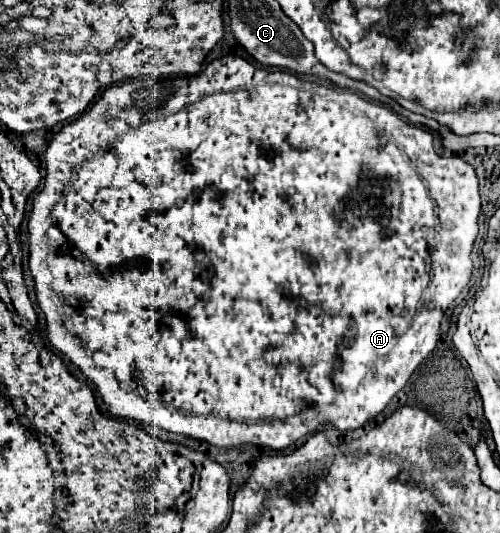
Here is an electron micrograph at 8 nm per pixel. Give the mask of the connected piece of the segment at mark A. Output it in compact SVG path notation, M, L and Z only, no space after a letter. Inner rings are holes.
M226 55L220 59L210 61L198 75L174 75L174 77L144 77L144 79L132 79L126 83L116 83L108 87L102 93L102 99L92 105L88 113L78 117L76 121L64 125L50 141L44 157L46 157L46 183L44 189L36 195L28 231L30 231L30 271L36 283L36 299L40 309L46 315L46 331L50 343L62 351L98 389L102 401L108 407L108 413L114 417L128 417L144 423L158 425L166 431L202 439L214 447L238 447L238 445L256 445L256 447L268 447L268 449L286 449L294 445L300 437L318 433L326 427L332 427L334 431L346 435L364 423L372 421L382 413L382 409L390 403L390 399L408 383L410 375L416 371L416 367L430 355L430 351L436 347L440 340L440 322L450 303L462 293L462 289L468 285L474 273L474 261L472 261L472 247L478 233L478 215L480 215L480 193L478 193L478 177L474 173L474 167L468 165L462 157L450 155L440 157L434 153L434 137L430 131L422 127L414 127L414 124L404 120L383 104L370 103L362 96L348 91L330 89L320 83L312 83L301 79L292 72L286 70L267 70L263 67L254 67L242 57ZM332 309L330 323L324 321L324 311ZM178 407L190 409L190 413L178 413Z

